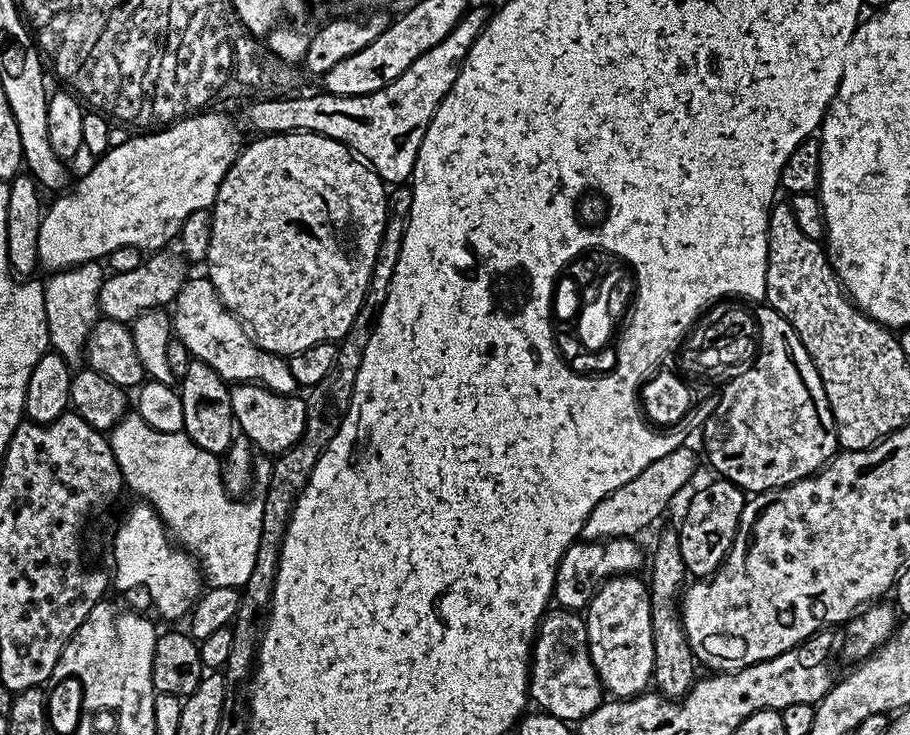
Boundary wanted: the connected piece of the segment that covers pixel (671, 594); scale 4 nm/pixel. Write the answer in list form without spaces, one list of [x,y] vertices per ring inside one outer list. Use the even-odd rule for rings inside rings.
[[[675,527],[666,528],[659,534],[654,550],[650,552],[649,570],[651,638],[654,640],[653,683],[661,695],[680,699],[695,684],[698,673],[694,670],[696,659],[690,650],[689,640],[685,636],[684,624],[680,618],[678,597],[687,581],[688,571],[682,561],[679,531]]]

